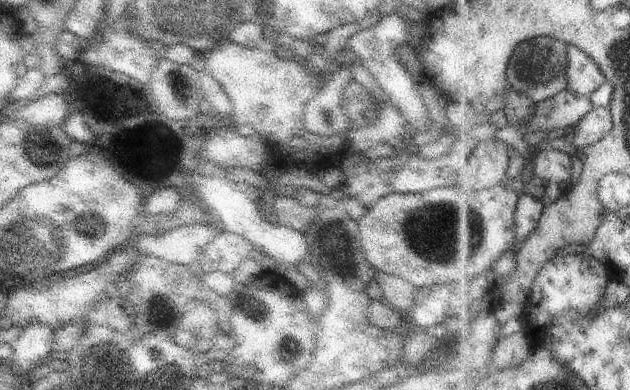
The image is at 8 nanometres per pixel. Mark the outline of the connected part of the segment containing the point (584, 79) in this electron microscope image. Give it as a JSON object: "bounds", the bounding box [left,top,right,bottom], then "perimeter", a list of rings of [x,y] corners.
{"bounds":[567,46,608,96],"perimeter":[[[571,46],[571,64],[567,76],[568,88],[581,96],[592,96],[608,81],[595,59],[577,46]]]}

